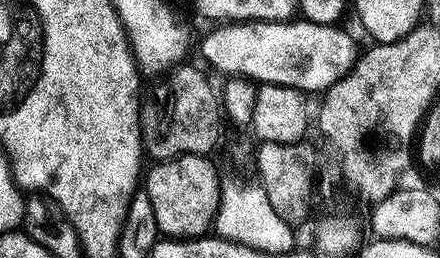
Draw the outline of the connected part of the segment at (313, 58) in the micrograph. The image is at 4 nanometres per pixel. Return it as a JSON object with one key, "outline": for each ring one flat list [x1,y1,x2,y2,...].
{"outline":[[257,20,227,22,214,28,217,29,204,38,201,54,223,76,242,76,257,84,291,86,303,94,324,93,352,70,359,56,354,40,336,25,315,24,306,20]]}

